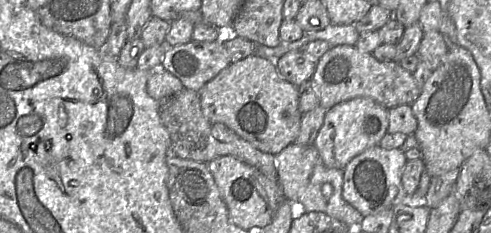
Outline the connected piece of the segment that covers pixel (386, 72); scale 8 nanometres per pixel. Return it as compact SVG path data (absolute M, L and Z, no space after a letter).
M354 45L331 47L317 62L312 81L320 99L320 105L329 109L336 104L355 98L370 98L387 109L412 104L419 96L413 74L398 62L381 62L371 53L362 52Z

